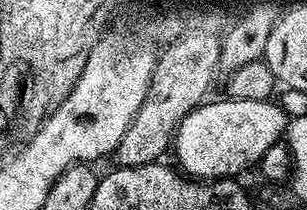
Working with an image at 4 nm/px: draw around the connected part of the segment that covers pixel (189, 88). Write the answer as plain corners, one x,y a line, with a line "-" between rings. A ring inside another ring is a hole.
193,33
190,36
182,36
172,40
164,53
158,54
155,62
155,70
151,76
151,86
137,111
137,115
129,123
125,135
121,139
117,150
118,164
128,169
137,169
141,165
150,165
158,162
163,152
172,148
175,132
179,130
179,125
193,110
204,104
207,88
211,85
211,80
215,77
215,71
219,66
220,39
216,36
208,36
204,33

